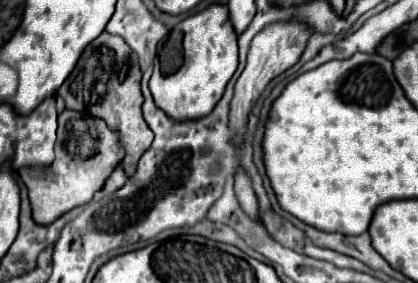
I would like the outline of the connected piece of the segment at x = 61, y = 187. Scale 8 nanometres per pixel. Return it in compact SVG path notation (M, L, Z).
M65 109L59 113L59 129L55 143L55 161L49 167L21 167L19 177L29 189L33 219L39 225L49 225L63 213L89 203L125 157L117 133L99 117Z

